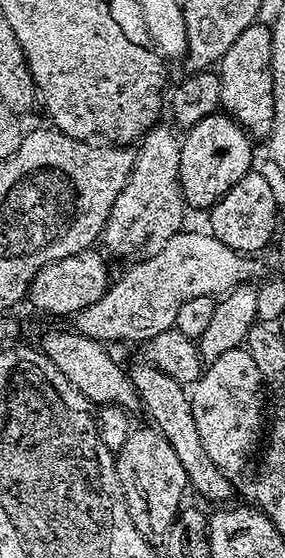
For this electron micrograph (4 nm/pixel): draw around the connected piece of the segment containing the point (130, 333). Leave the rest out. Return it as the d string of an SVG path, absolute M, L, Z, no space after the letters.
M179 231L154 256L138 259L134 268L127 269L118 280L116 277L110 283L99 302L77 313L76 331L102 342L148 342L155 334L163 334L163 330L176 325L179 306L183 306L183 302L191 302L191 298L200 296L220 298L253 282L261 268L257 258L231 250L212 234L202 232Z

